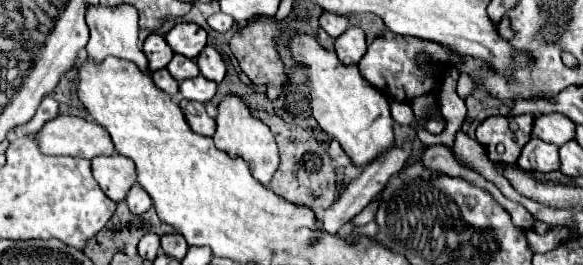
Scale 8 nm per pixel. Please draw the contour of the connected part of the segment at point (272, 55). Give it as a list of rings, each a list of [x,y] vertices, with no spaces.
[[[260,16],[258,22],[250,22],[242,32],[238,32],[230,40],[230,50],[236,56],[242,72],[256,84],[256,86],[266,86],[266,94],[270,100],[276,100],[278,94],[282,92],[286,84],[286,76],[282,72],[282,62],[278,58],[278,50],[274,44],[274,36],[280,34],[280,22],[268,16]]]

